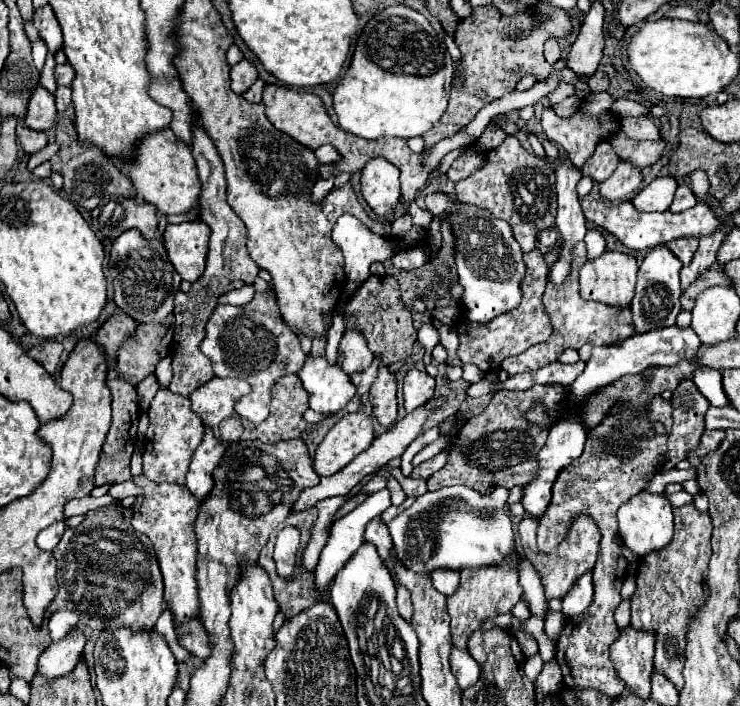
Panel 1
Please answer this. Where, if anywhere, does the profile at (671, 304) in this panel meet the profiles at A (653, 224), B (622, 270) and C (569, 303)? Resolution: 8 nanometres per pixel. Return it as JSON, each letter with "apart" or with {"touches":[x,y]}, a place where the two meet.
{"A":{"touches":[654,247]},"B":{"touches":[635,286]},"C":{"touches":[632,319]}}

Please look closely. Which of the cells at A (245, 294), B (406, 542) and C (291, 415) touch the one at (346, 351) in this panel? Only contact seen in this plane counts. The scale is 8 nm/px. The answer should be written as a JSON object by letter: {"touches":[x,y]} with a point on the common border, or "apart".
{"A":"apart","B":"apart","C":"apart"}

